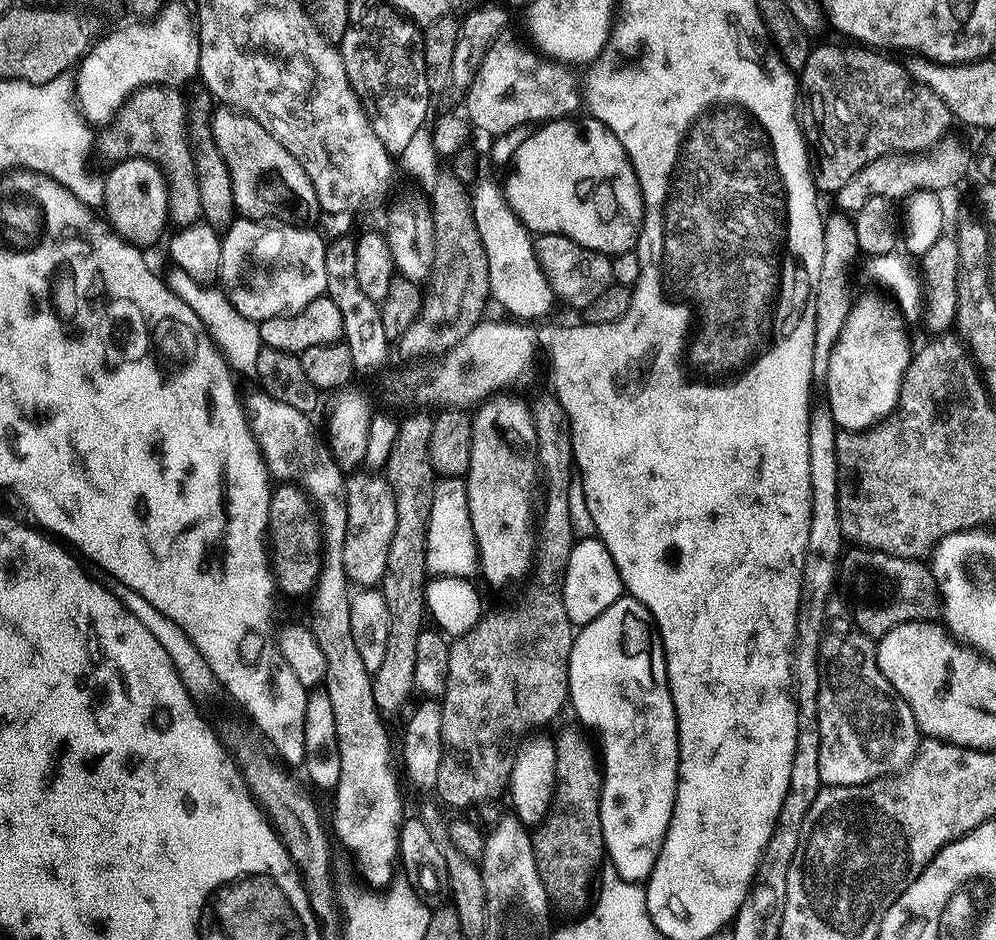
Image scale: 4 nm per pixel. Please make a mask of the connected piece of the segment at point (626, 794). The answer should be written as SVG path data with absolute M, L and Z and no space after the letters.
M622 594L614 602L614 606L606 606L606 610L602 610L602 614L598 614L598 618L594 618L594 622L583 625L575 633L572 649L570 650L570 666L568 667L568 698L570 708L576 711L577 718L581 720L579 723L585 729L593 728L600 735L600 744L598 740L598 748L602 753L600 821L602 822L604 850L607 859L610 861L610 867L623 880L647 881L648 875L654 870L654 862L658 862L658 854L662 850L662 842L666 838L666 830L670 826L670 818L674 810L676 783L678 782L678 762L680 761L680 743L678 742L678 726L676 725L676 707L668 689L668 671L664 661L664 647L660 645L660 638L653 625L652 615L646 610L646 606L642 606L642 602L638 602L633 596Z

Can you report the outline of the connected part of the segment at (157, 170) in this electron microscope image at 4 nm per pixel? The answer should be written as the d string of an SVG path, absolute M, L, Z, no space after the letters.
M129 156L127 160L115 161L111 167L112 169L104 176L103 215L106 217L111 231L115 232L116 235L127 240L129 244L136 245L141 250L148 250L151 244L159 242L160 234L164 230L164 223L169 223L170 220L166 177L156 161L146 160L143 156Z

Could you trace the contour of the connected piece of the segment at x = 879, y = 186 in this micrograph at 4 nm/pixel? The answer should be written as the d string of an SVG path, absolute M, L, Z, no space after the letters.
M949 134L932 145L923 158L916 154L893 154L870 162L865 168L858 170L858 174L854 174L854 178L850 178L850 182L846 182L842 190L834 193L834 200L840 207L837 209L844 214L855 214L868 199L875 196L885 196L888 200L900 202L916 191L943 193L943 188L958 183L968 170L968 152L954 136Z

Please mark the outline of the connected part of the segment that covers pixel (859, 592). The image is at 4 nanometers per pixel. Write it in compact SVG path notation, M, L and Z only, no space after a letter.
M863 546L853 547L853 552L843 557L842 580L848 583L852 591L852 604L856 607L855 627L865 636L879 638L885 636L896 624L905 624L911 620L932 620L942 612L942 601L932 577L932 569L927 563L907 556L891 556Z

